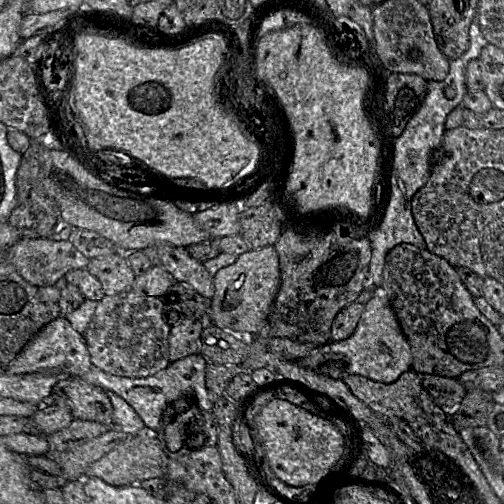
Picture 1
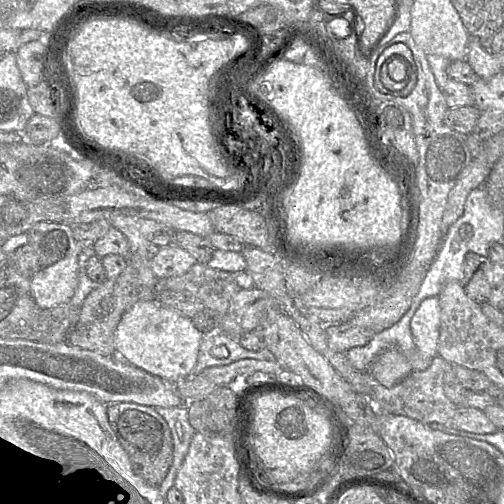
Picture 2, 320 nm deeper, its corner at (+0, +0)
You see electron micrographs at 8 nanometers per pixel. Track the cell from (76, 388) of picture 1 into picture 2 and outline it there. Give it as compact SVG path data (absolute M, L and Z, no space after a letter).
M117 402L107 406L109 423L122 447L129 454L133 470L148 485L159 487L173 458L172 434L166 420L151 406L131 402Z

